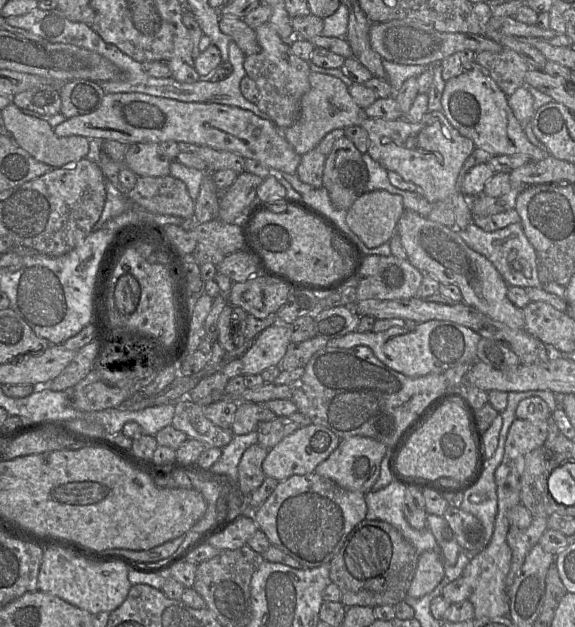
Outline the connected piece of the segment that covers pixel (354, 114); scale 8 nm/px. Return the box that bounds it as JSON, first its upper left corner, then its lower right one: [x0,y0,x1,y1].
[282,72,367,156]

